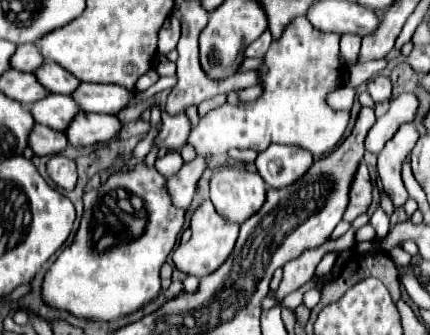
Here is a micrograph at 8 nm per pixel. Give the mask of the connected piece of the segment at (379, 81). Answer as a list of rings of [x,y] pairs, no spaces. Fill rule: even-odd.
[[[377,75],[367,83],[367,91],[375,103],[387,101],[391,97],[391,81],[387,75]]]

